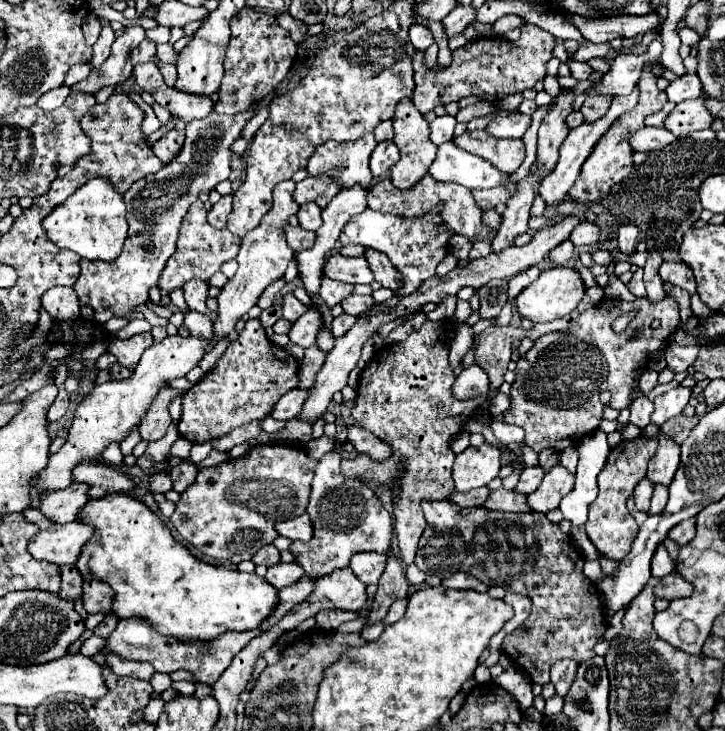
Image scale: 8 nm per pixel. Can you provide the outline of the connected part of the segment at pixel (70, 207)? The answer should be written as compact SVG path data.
M93 178L83 184L75 194L71 194L63 204L59 204L43 220L43 228L55 246L71 250L87 260L111 262L115 260L115 256L119 256L127 238L123 196L113 190L109 180Z

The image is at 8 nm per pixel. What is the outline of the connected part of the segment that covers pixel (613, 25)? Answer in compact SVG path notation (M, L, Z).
M651 12L647 16L615 16L605 20L589 20L583 16L567 16L571 24L579 28L583 38L589 42L611 42L615 38L637 38L647 32L661 30L659 12Z

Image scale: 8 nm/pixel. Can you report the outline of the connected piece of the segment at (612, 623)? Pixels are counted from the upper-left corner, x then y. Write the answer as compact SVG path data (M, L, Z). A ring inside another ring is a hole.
M623 608L609 618L607 630L603 635L604 640L610 641L621 632L623 629L622 618L625 614L625 610L626 608Z

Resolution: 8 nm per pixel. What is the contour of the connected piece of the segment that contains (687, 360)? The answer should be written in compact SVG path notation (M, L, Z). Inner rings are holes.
M671 342L665 350L665 360L667 360L667 368L673 372L673 374L679 374L679 372L687 372L687 368L693 364L693 360L697 358L697 352L695 348L685 348L685 346L679 346L675 342Z

